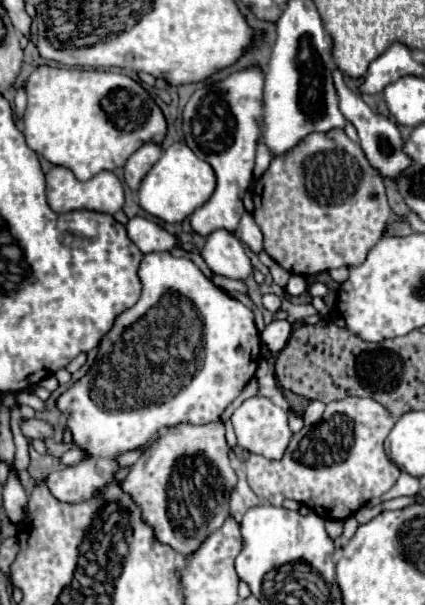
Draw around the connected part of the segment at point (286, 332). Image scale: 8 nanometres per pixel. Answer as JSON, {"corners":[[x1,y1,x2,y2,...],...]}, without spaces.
{"corners":[[271,321,263,329,261,339,265,341,265,345,271,353,279,353,285,347,289,335,291,335,291,325,287,321]]}

